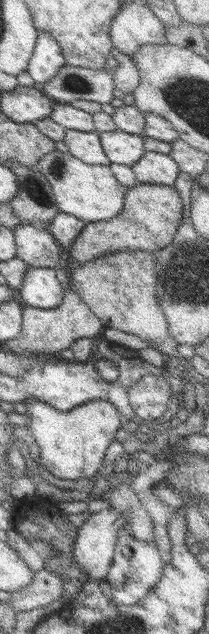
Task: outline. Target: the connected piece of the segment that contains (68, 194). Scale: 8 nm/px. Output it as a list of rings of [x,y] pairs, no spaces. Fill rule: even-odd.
[[[51,151],[37,161],[40,173],[52,189],[60,212],[81,219],[86,224],[111,220],[124,207],[126,188],[113,177],[110,166],[90,165],[70,152]]]

